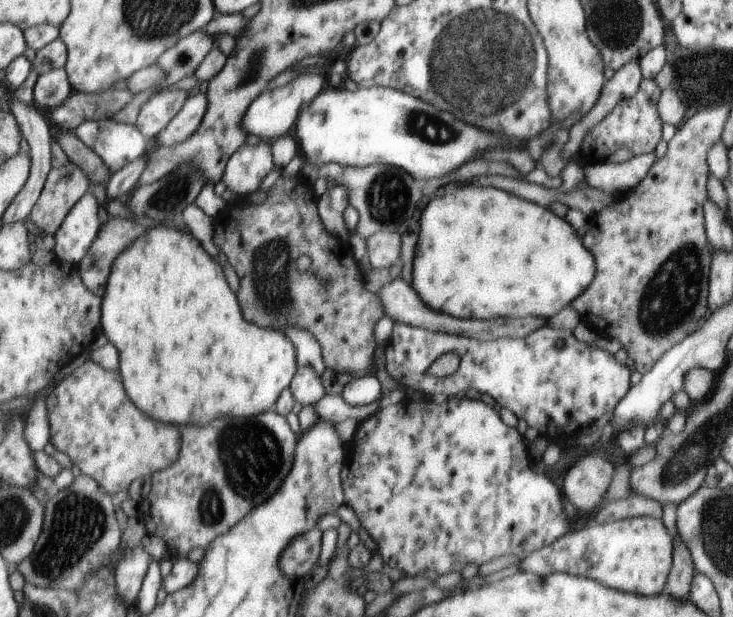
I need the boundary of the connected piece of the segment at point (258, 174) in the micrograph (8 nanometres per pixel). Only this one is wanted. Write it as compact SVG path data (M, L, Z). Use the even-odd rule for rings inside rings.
M262 140L256 145L246 143L230 156L221 182L231 190L234 197L251 194L260 188L262 180L272 168L274 162L268 142Z

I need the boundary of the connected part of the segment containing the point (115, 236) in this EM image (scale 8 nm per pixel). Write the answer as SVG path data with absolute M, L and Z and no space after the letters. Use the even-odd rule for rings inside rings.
M110 215L110 220L103 224L100 236L90 248L88 256L79 263L84 283L92 292L102 297L106 296L108 280L116 258L120 258L120 254L126 252L148 230L148 227L138 222Z

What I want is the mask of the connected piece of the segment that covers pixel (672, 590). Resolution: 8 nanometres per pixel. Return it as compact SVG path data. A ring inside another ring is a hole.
M679 533L674 537L674 556L672 558L674 558L672 570L668 576L668 584L665 584L665 592L678 600L689 600L695 566L690 550L682 542Z

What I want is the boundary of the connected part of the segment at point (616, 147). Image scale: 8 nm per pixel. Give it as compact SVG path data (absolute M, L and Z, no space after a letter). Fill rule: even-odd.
M644 78L636 96L628 100L621 100L609 116L596 124L590 132L586 132L579 151L582 160L587 164L622 163L633 156L654 152L658 142L662 139L664 122L658 112L661 90L656 80Z

